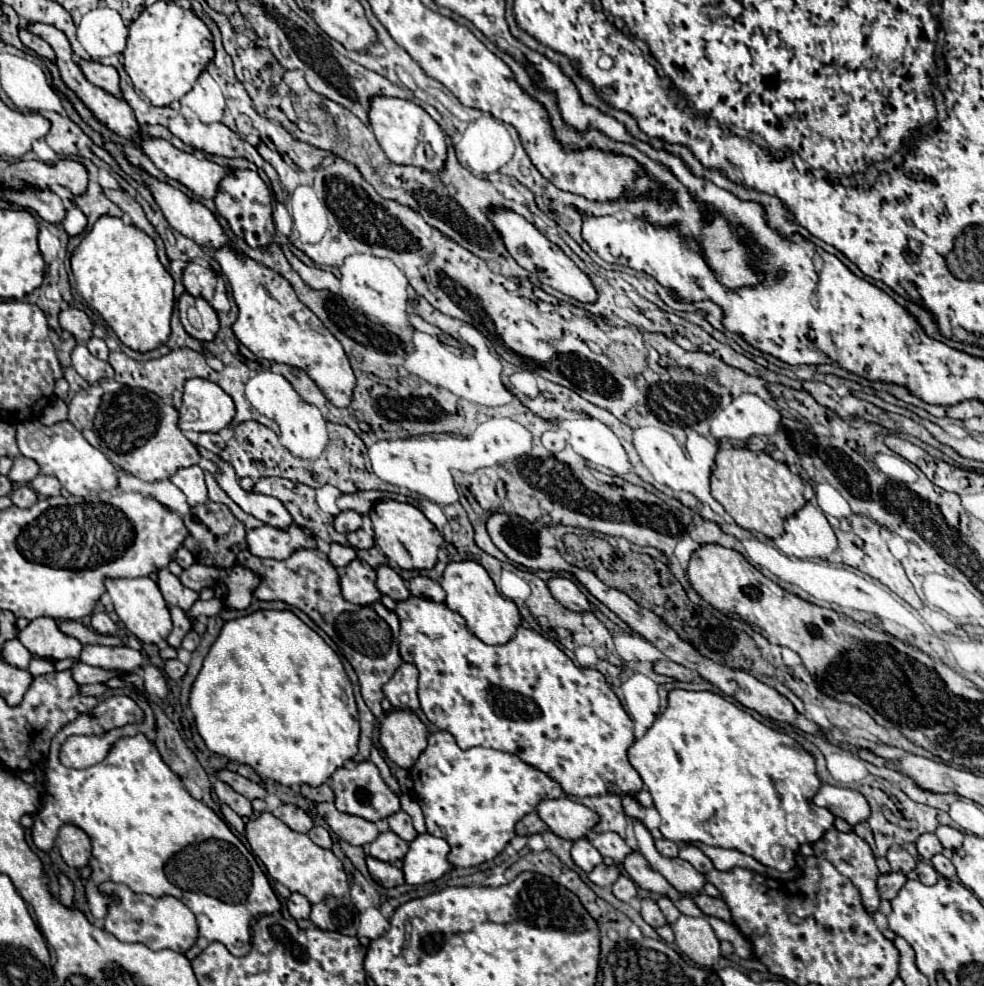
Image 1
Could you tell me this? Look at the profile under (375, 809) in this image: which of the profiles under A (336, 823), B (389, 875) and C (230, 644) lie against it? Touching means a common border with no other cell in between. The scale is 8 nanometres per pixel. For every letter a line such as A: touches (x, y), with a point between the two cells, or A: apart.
A: touches (351, 814)
B: apart
C: touches (333, 773)

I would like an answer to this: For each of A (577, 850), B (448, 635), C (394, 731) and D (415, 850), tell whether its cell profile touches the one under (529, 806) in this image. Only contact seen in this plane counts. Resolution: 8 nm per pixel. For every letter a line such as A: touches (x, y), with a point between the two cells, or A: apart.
A: apart
B: touches (506, 752)
C: touches (421, 752)
D: touches (447, 845)

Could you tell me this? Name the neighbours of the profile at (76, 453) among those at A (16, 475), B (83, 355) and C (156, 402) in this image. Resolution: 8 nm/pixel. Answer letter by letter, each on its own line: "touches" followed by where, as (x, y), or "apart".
A: touches (31, 460)
B: apart
C: touches (108, 459)

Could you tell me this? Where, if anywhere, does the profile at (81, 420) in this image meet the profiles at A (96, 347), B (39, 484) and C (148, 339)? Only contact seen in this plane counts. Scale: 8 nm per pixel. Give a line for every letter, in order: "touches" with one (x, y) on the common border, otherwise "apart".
A: apart
B: apart
C: apart

